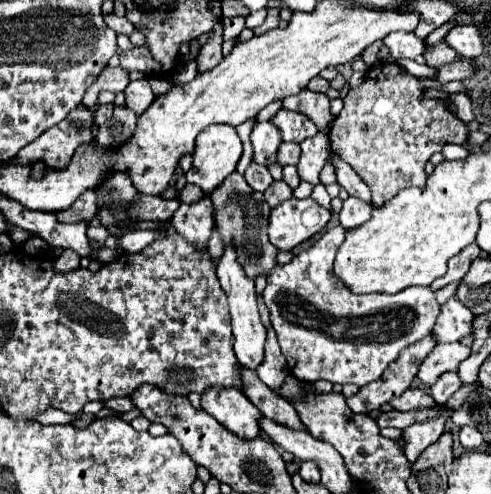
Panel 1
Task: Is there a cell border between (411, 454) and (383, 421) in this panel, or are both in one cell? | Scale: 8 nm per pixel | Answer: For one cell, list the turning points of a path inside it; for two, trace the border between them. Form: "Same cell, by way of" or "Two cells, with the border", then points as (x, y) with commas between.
Two cells, with the border (403, 431), (408, 426), (414, 424), (414, 422), (423, 422), (429, 420), (430, 418), (435, 418), (440, 413), (440, 410)

